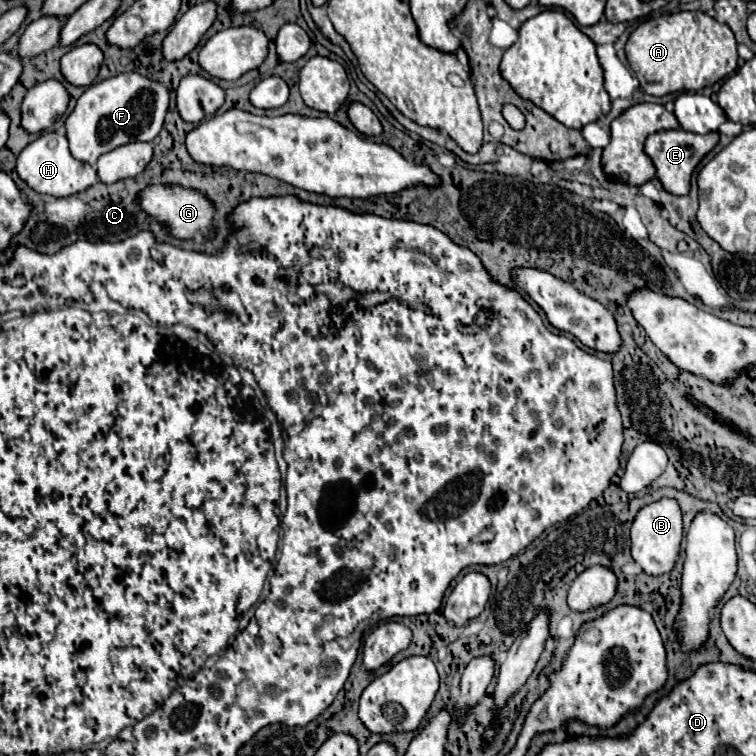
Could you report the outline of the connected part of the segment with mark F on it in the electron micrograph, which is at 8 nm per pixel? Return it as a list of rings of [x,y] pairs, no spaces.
[[[122,73],[90,85],[64,121],[72,157],[94,165],[100,155],[120,145],[132,141],[152,141],[162,129],[168,103],[168,89],[158,81],[142,77],[140,73]]]

